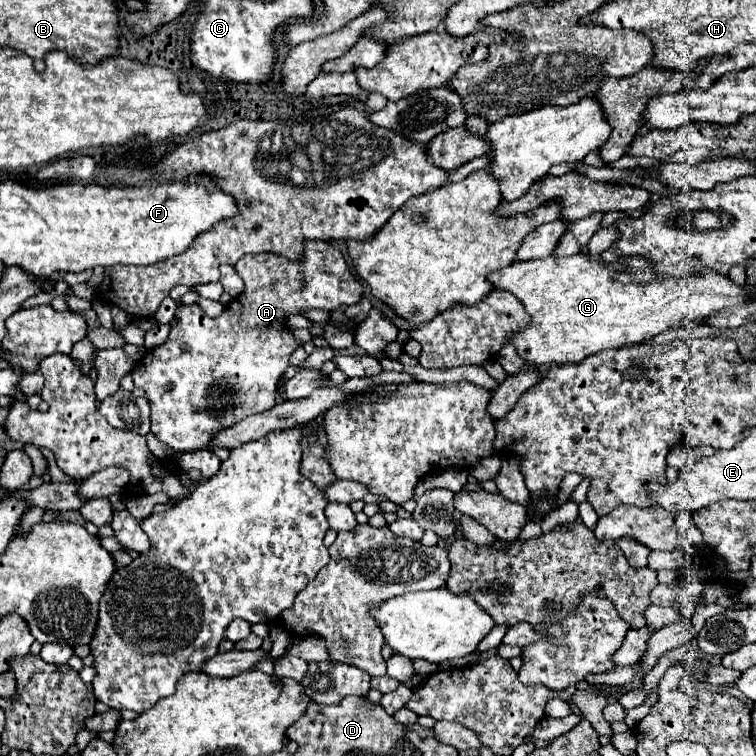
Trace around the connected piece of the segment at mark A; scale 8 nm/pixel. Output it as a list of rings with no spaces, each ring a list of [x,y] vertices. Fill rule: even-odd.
[[[311,242],[305,250],[305,262],[285,262],[275,254],[245,256],[235,264],[237,274],[245,280],[245,290],[233,298],[221,316],[207,316],[197,304],[181,304],[177,308],[177,324],[165,344],[159,344],[143,354],[133,368],[137,388],[143,388],[151,402],[151,432],[175,452],[205,450],[215,434],[235,426],[249,414],[261,414],[277,404],[277,386],[283,372],[289,368],[289,356],[301,342],[293,336],[287,320],[305,310],[339,310],[341,306],[355,306],[363,296],[363,284],[355,280],[343,254],[329,242]]]

